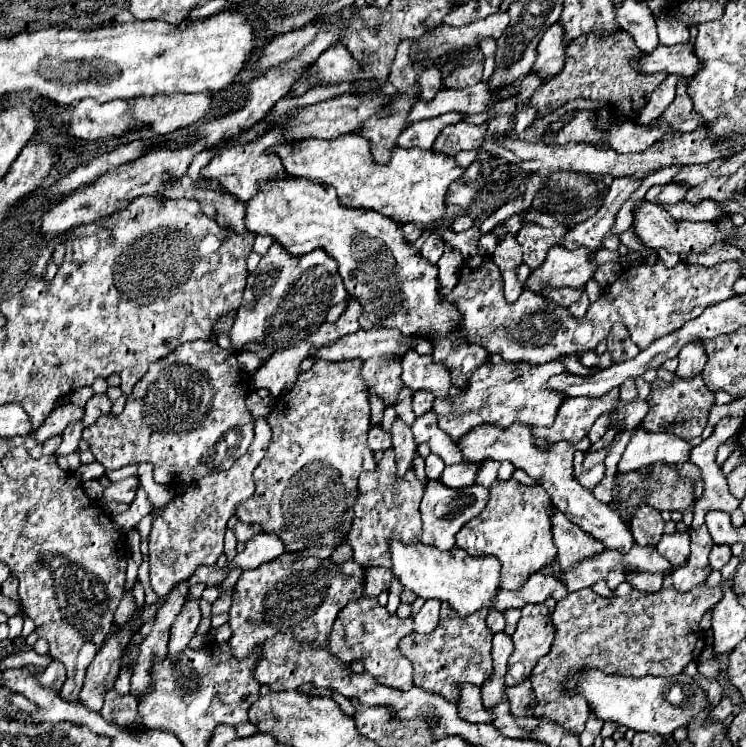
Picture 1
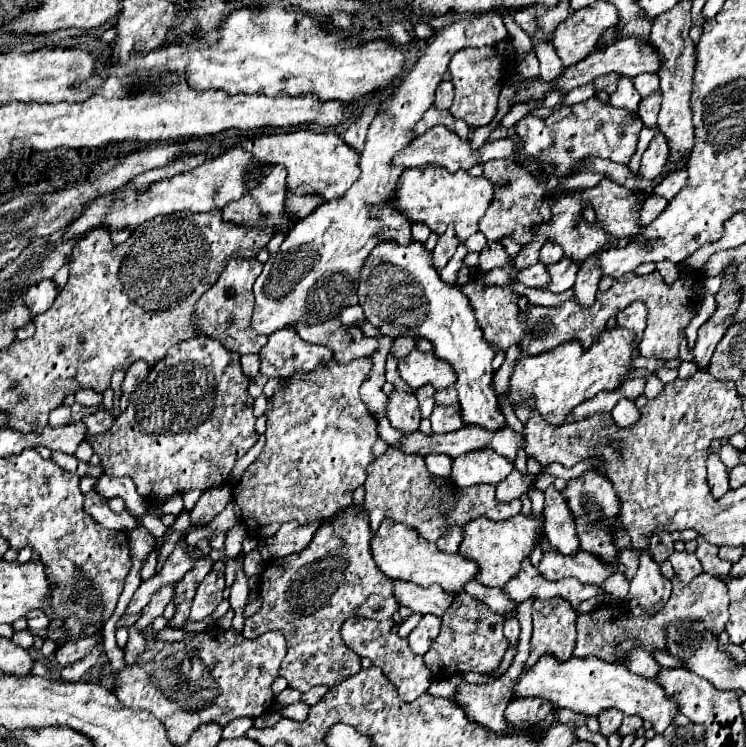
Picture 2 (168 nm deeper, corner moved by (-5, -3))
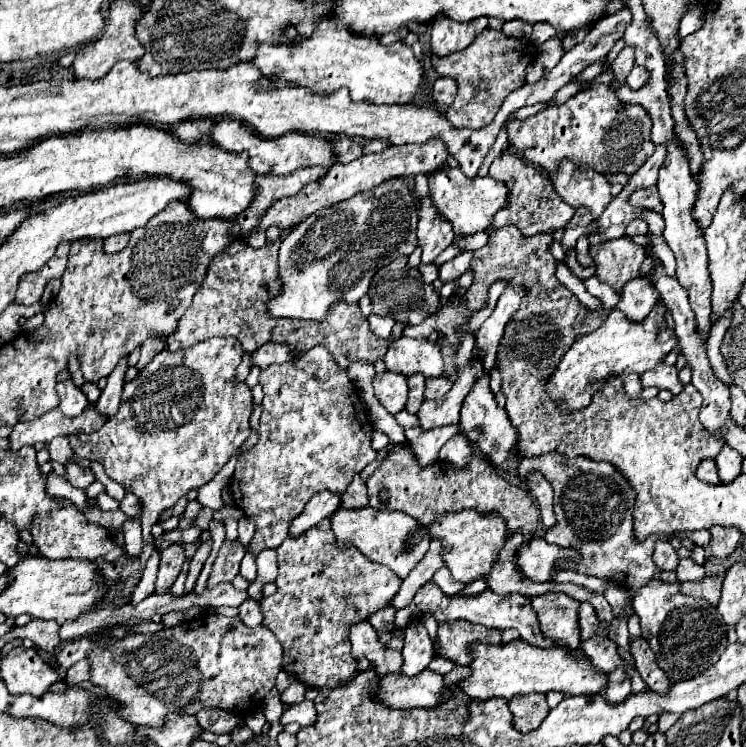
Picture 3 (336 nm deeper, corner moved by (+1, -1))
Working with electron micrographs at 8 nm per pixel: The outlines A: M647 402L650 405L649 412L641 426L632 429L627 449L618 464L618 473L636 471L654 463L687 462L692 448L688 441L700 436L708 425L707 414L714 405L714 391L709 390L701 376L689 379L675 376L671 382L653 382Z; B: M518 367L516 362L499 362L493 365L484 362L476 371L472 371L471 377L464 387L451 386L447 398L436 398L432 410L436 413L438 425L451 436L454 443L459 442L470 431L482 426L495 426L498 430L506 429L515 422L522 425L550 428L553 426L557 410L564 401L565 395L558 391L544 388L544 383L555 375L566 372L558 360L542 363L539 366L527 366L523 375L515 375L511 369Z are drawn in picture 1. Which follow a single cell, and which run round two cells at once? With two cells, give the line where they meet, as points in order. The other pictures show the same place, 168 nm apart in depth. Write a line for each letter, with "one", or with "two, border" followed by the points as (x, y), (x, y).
A: two, border (640, 426), (652, 431), (672, 432), (687, 442)
B: one

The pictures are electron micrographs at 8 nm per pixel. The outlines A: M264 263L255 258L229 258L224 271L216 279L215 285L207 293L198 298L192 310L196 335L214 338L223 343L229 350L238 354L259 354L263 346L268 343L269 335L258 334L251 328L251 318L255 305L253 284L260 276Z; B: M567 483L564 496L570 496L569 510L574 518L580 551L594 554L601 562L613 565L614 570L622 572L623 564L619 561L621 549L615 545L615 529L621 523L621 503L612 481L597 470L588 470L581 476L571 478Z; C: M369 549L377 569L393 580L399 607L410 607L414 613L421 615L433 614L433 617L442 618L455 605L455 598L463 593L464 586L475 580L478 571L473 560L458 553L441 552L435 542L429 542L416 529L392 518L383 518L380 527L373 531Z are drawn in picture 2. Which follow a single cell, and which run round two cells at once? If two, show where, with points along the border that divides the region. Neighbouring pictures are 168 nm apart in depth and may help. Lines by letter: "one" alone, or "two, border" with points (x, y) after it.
A: one
B: one
C: two, border (393, 581), (413, 581), (423, 586), (436, 583), (456, 595)

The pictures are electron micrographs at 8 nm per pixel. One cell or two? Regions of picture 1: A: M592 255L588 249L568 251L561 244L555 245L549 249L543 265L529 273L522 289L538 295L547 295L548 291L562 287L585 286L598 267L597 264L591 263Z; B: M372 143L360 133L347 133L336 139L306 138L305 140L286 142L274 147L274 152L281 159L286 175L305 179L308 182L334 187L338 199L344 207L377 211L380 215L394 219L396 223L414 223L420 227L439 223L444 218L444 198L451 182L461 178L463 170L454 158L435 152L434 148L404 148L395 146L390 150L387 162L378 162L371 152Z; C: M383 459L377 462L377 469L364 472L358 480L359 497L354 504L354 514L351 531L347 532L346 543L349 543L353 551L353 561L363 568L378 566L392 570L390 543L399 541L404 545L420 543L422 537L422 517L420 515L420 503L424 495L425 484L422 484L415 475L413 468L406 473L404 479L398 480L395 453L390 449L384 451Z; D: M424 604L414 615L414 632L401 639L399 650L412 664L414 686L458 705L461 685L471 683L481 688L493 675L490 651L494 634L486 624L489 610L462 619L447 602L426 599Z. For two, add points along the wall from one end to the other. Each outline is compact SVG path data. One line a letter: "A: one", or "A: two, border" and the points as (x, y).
A: one
B: one
C: one
D: two, border (441, 602), (439, 605), (439, 618), (434, 628), (425, 633), (414, 632)

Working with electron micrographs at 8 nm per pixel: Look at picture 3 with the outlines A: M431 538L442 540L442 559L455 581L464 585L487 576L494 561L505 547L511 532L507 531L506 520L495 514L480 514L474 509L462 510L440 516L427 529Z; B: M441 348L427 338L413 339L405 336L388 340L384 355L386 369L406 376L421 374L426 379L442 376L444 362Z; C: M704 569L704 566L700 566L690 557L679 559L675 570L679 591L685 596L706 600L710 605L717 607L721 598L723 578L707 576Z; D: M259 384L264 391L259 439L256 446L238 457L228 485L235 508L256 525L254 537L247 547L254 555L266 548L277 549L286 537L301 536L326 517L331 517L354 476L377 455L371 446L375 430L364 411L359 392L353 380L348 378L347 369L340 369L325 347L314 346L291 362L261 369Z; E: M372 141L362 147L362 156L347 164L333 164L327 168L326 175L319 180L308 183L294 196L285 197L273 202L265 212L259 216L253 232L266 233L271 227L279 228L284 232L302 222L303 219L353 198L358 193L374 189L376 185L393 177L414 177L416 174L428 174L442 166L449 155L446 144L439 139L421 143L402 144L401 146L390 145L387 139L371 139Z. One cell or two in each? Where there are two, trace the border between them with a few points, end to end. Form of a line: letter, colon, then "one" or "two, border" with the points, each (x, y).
A: one
B: one
C: two, border (706, 576), (704, 575), (695, 581), (682, 580), (678, 583)
D: two, border (340, 495), (327, 489), (318, 491), (289, 522), (287, 536)
E: two, border (392, 145), (380, 153), (365, 153), (363, 155)

